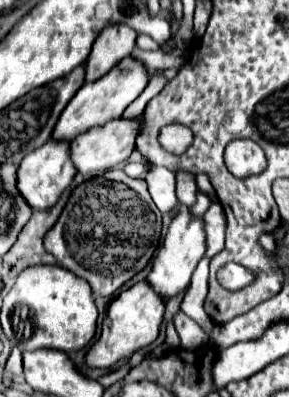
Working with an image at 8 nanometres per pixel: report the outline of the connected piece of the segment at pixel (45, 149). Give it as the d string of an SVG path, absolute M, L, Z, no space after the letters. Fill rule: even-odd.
M51 138L41 148L33 150L23 158L17 172L17 188L21 190L23 198L29 202L33 210L47 210L59 200L61 192L71 184L75 174L77 174L77 168L71 162L71 140Z

